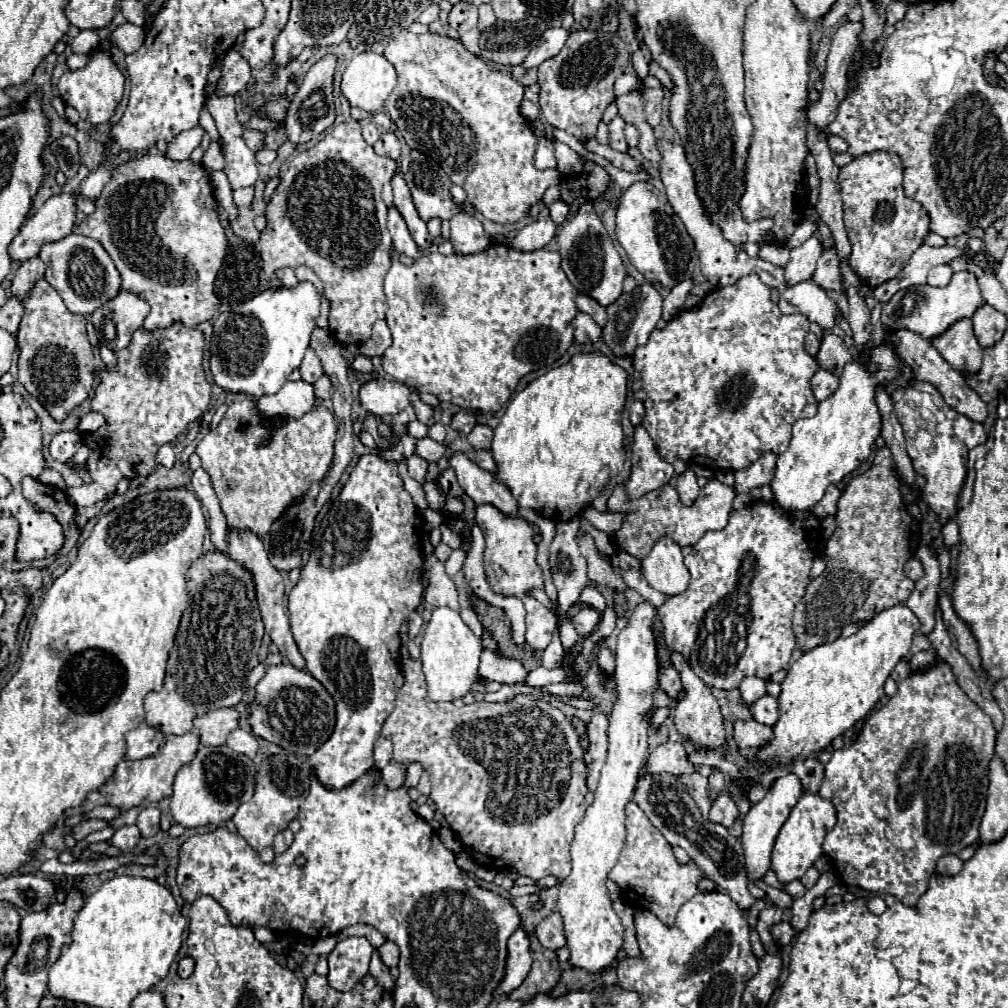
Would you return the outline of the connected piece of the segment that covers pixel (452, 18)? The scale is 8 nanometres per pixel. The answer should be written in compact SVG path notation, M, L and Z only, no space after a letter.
M458 2L452 6L448 22L452 28L458 30L460 42L472 52L478 54L478 40L480 40L480 30L478 30L478 8L474 4Z

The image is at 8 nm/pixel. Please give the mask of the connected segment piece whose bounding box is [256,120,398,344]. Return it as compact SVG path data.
M350 120L334 126L318 144L302 150L290 162L282 184L274 192L274 202L270 200L266 210L268 226L256 244L266 276L274 280L274 270L282 266L310 266L322 280L324 298L330 302L330 332L342 344L364 344L372 334L374 322L386 316L382 284L390 268L392 236L386 228L388 208L382 202L382 186L394 176L396 168L394 160L376 156L360 134L360 122Z

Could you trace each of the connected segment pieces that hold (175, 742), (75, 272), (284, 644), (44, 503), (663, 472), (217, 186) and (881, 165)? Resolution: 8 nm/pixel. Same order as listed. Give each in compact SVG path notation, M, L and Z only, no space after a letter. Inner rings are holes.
M188 732L184 736L166 736L160 750L140 762L128 762L122 760L116 766L114 776L100 788L100 794L108 800L108 804L118 806L120 810L128 810L132 806L150 806L160 802L162 798L172 794L172 784L174 784L174 776L176 772L188 764L192 760L192 756L196 756L200 746L200 736L196 736L196 732Z
M72 232L70 236L44 244L38 258L46 264L46 282L62 296L66 308L76 314L92 314L120 290L120 274L98 240Z
M230 530L228 544L230 544L230 558L236 560L242 568L248 568L248 572L252 572L252 580L254 580L254 586L256 586L256 600L258 600L258 606L260 606L260 614L262 614L266 634L270 636L270 640L278 646L280 654L292 666L304 668L304 658L298 652L298 646L296 646L294 636L290 632L288 616L286 616L286 610L284 610L284 580L282 580L280 572L270 564L262 540L258 540L258 536L250 530Z
M26 476L22 480L22 493L34 505L37 511L54 514L56 520L64 528L64 546L62 546L62 550L56 556L46 558L42 562L54 562L58 556L68 554L76 546L80 530L74 526L74 506L68 502L66 494L62 490L54 488L54 486L40 484L38 480L34 480L30 476Z
M636 426L634 444L632 444L632 472L626 482L626 496L630 500L638 500L650 490L656 490L670 482L674 476L672 464L664 462L652 438L642 426Z
M210 172L210 184L214 188L214 196L228 210L230 220L234 220L238 216L238 212L236 212L236 206L232 202L232 188L230 188L228 176L224 172Z
M874 152L854 158L840 170L844 200L844 224L852 244L848 264L866 286L880 286L894 278L910 260L928 234L926 210L910 200L902 188L902 160L890 152Z

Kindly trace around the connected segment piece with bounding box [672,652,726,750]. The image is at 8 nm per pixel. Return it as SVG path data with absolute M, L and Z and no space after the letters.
M672 654L672 664L674 668L680 672L682 678L682 686L684 686L684 698L676 702L676 710L674 710L674 726L676 730L686 736L688 740L694 742L694 746L706 748L706 750L716 750L726 746L726 732L724 732L724 722L722 722L722 714L720 714L720 706L716 702L716 698L712 696L710 688L692 672L692 668L688 666L686 658L680 654Z

